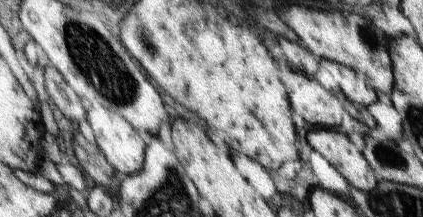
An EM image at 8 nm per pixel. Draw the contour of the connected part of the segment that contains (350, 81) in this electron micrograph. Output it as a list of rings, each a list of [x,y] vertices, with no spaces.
[[[321,59],[320,62],[336,79],[343,93],[356,107],[364,106],[368,109],[378,101],[376,89],[372,87],[366,77],[360,75],[355,69],[332,60]]]

